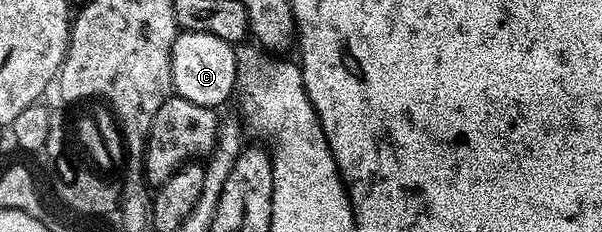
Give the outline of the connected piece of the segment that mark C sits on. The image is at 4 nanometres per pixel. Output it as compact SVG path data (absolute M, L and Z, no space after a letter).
M204 31L178 32L175 43L171 47L171 79L173 80L173 93L187 99L187 103L199 103L199 107L217 109L228 99L234 96L239 85L237 76L237 49L234 42L219 39L219 35L206 35Z

